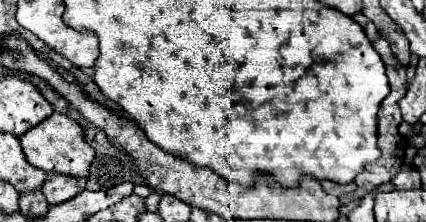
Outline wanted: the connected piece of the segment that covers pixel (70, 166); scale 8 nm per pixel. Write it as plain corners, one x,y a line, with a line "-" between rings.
54,112
42,124
22,134
20,144
22,144
22,152
26,160
32,166
38,166
40,170
48,168
46,172
60,172
60,174
68,174
68,176
77,178
88,177
90,164
94,160
94,150
84,140
84,132
80,124
58,112

